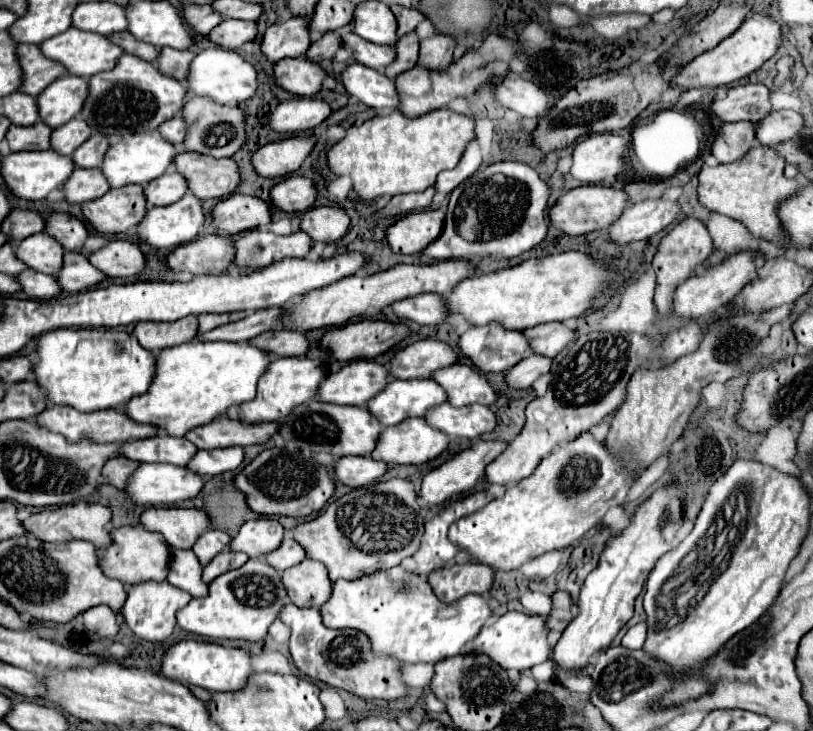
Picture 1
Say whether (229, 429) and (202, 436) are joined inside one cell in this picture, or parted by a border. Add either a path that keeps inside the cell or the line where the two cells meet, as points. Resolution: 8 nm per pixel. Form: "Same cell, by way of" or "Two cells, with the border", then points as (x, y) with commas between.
Same cell, by way of (216, 428)

